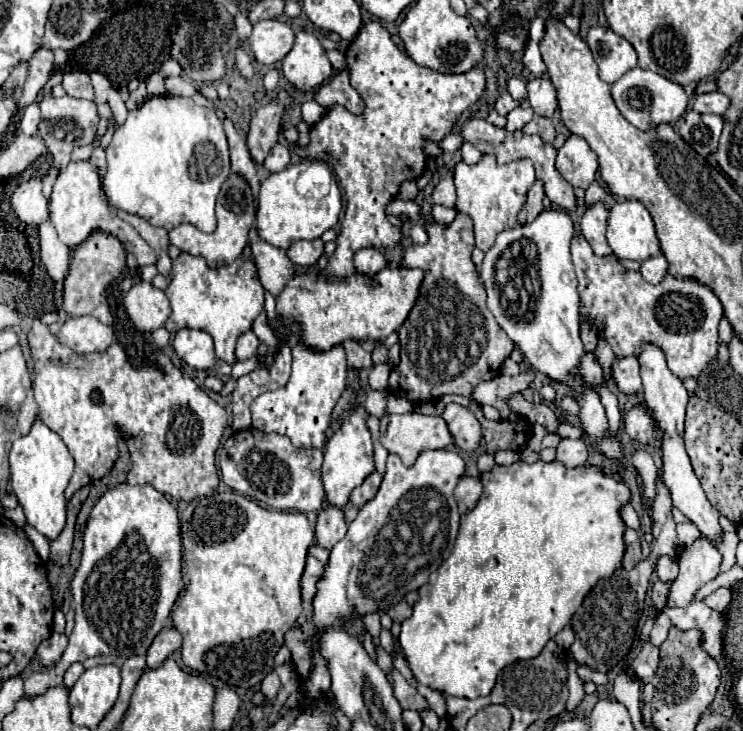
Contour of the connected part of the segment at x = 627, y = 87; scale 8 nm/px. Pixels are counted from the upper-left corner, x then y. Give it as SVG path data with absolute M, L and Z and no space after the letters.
M634 68L626 72L618 82L614 82L612 98L622 116L640 130L650 130L658 124L674 124L686 112L688 106L688 96L680 84L642 68Z

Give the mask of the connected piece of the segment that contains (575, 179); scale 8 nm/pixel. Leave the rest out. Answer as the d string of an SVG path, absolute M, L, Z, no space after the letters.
M570 134L564 146L558 150L556 170L574 186L588 188L598 170L596 154L590 150L586 140L576 134Z

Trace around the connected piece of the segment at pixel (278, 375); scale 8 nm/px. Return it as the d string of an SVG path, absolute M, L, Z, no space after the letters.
M262 312L262 314L256 318L252 330L254 330L254 334L258 336L260 342L266 342L268 346L274 348L274 356L268 360L268 368L262 366L262 368L258 368L258 370L254 370L252 374L246 374L244 378L238 378L238 380L236 380L236 388L234 388L234 392L232 392L232 418L234 418L234 420L232 420L232 428L234 428L234 432L244 430L244 428L250 428L250 422L252 422L252 418L250 418L250 402L252 402L256 396L284 386L284 384L288 382L288 378L290 378L290 362L292 362L290 348L288 348L288 338L290 338L290 334L284 336L284 338L278 338L278 336L266 326L266 312Z

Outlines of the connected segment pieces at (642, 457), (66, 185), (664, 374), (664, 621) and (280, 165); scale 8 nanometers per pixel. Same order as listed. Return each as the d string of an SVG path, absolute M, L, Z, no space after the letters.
M638 448L638 450L634 450L632 452L632 456L630 456L630 460L632 460L632 464L634 464L634 468L640 472L640 476L644 478L644 484L646 484L646 496L648 496L648 504L652 506L652 500L654 500L654 486L656 486L656 464L654 464L654 458L646 452L646 450L642 450L642 448Z
M76 162L76 164L68 164L68 168L58 176L50 202L48 202L48 210L50 210L50 222L56 228L60 240L68 246L68 248L76 248L78 244L82 244L92 230L104 230L108 234L114 234L122 246L126 248L126 252L134 254L140 266L146 264L156 264L156 254L154 250L140 238L140 234L124 220L120 220L116 214L112 214L106 206L106 202L102 200L102 190L100 190L100 180L96 174L96 168L92 168L92 164L86 162Z
M644 344L640 356L640 366L642 366L642 384L644 384L644 402L652 414L652 420L656 422L656 426L662 432L662 460L664 460L664 468L662 468L662 480L664 484L668 484L670 492L672 492L672 502L674 506L684 512L696 526L698 530L708 536L710 540L714 540L722 528L718 524L718 510L708 502L700 480L694 474L694 468L690 464L690 456L686 454L684 448L684 410L686 410L686 402L688 402L688 392L684 388L684 384L680 380L676 380L676 376L672 376L672 372L668 372L664 354L660 352L660 348L656 348L654 344Z
M660 612L658 618L656 618L656 622L654 622L654 628L652 628L652 632L650 632L648 642L654 644L654 646L660 646L660 644L666 640L666 636L668 636L670 626L672 626L670 618L668 618L664 612Z
M276 144L276 146L270 150L270 154L266 156L266 160L264 160L262 166L264 166L268 172L280 172L280 170L284 170L288 164L290 164L290 150L288 150L286 146L282 146L282 144Z

